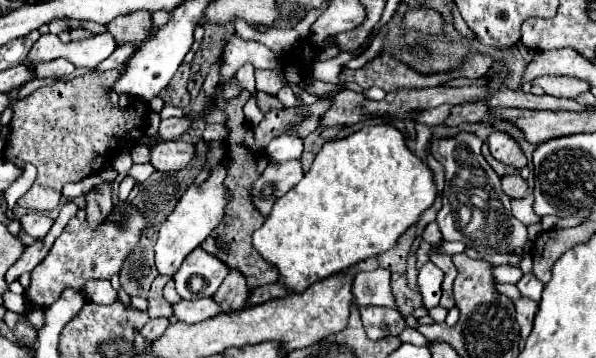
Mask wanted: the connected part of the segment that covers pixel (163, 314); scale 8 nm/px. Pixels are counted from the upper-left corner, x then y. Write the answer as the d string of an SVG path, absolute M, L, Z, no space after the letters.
M157 276L155 282L151 284L151 290L149 290L149 296L147 296L149 316L151 316L151 318L171 318L171 316L173 316L171 304L165 302L165 298L163 298L163 286L165 286L169 280L171 280L171 278L167 278L167 276Z

